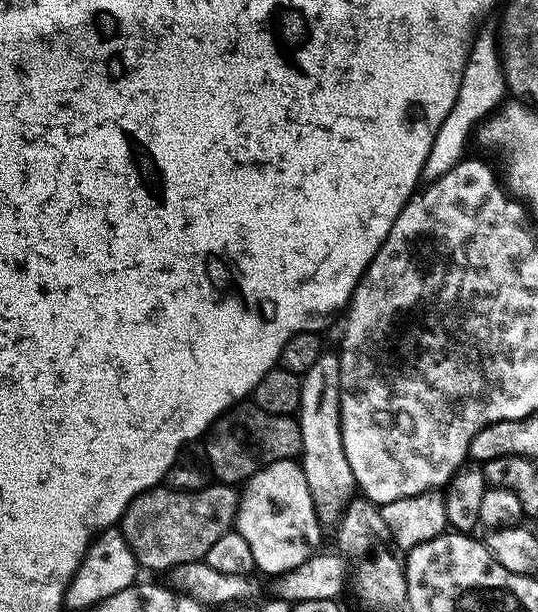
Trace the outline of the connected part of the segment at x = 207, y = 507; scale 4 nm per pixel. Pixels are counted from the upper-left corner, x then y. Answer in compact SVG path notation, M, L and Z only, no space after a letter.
M210 484L204 490L144 490L123 512L119 529L137 557L138 567L169 572L176 566L204 560L211 546L229 533L235 522L238 497L229 484Z

